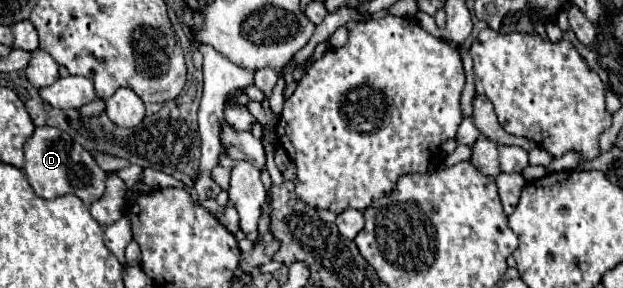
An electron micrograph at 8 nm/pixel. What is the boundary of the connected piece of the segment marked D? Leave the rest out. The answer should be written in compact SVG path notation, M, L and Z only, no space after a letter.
M37 127L25 143L25 175L33 191L43 199L55 199L67 193L77 195L87 207L101 199L107 173L95 163L91 153L75 143L65 131L55 127Z

